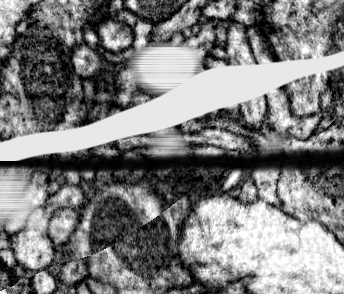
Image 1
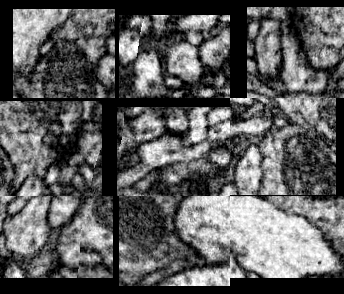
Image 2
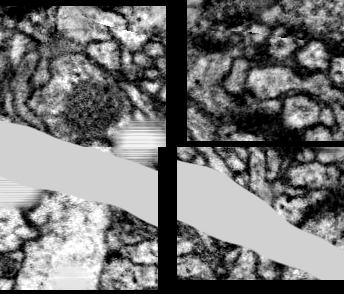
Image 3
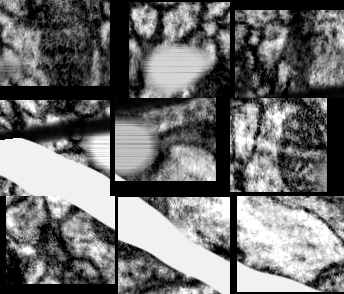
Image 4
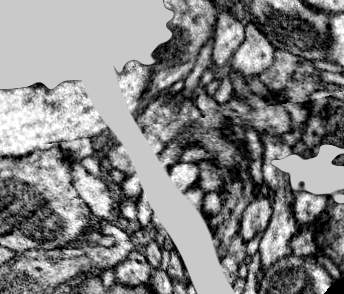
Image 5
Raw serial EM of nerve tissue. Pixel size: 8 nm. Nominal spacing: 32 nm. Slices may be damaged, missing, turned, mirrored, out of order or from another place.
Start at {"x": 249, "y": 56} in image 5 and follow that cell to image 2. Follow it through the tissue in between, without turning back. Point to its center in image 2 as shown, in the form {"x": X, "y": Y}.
{"x": 31, "y": 195}

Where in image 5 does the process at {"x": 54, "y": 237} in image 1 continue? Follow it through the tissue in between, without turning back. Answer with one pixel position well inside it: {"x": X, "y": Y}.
{"x": 228, "y": 34}

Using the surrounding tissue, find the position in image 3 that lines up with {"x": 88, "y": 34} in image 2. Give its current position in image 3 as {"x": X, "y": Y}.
{"x": 287, "y": 5}

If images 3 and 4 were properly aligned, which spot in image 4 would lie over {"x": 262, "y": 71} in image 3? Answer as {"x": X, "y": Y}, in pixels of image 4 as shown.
{"x": 148, "y": 92}

